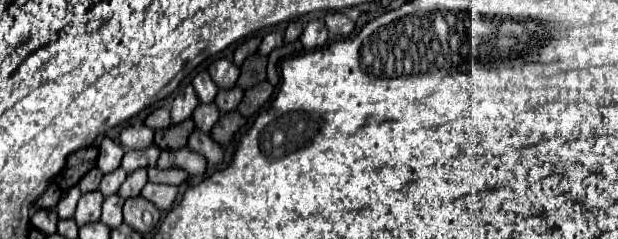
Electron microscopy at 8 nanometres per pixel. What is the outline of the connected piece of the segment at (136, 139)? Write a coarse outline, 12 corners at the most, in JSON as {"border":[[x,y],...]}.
{"border":[[128,126],[120,144],[128,150],[144,150],[154,142],[146,126]]}

